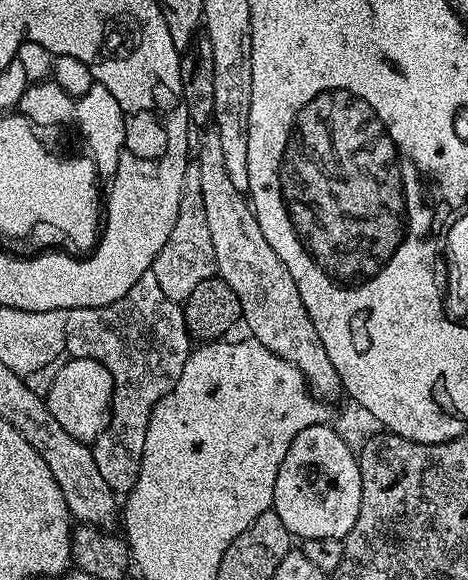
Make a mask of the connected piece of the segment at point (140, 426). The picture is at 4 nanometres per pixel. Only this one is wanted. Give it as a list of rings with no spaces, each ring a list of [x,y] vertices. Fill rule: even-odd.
[[[148,272],[112,304],[85,306],[68,313],[66,352],[72,358],[95,358],[112,372],[114,395],[110,419],[94,443],[96,468],[108,480],[115,495],[130,493],[140,476],[140,460],[144,452],[144,436],[154,405],[180,380],[184,364],[192,349],[186,331],[186,317],[179,303],[168,300],[156,284],[156,276]]]

